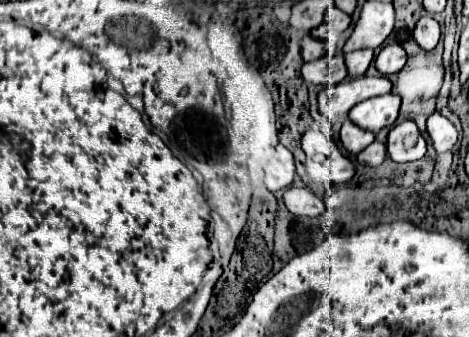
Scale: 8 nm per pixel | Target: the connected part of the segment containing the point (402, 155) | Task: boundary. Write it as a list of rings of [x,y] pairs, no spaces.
[[[409,120],[393,126],[387,138],[387,152],[389,152],[389,158],[395,162],[413,162],[423,158],[425,146],[427,144],[419,128]]]

